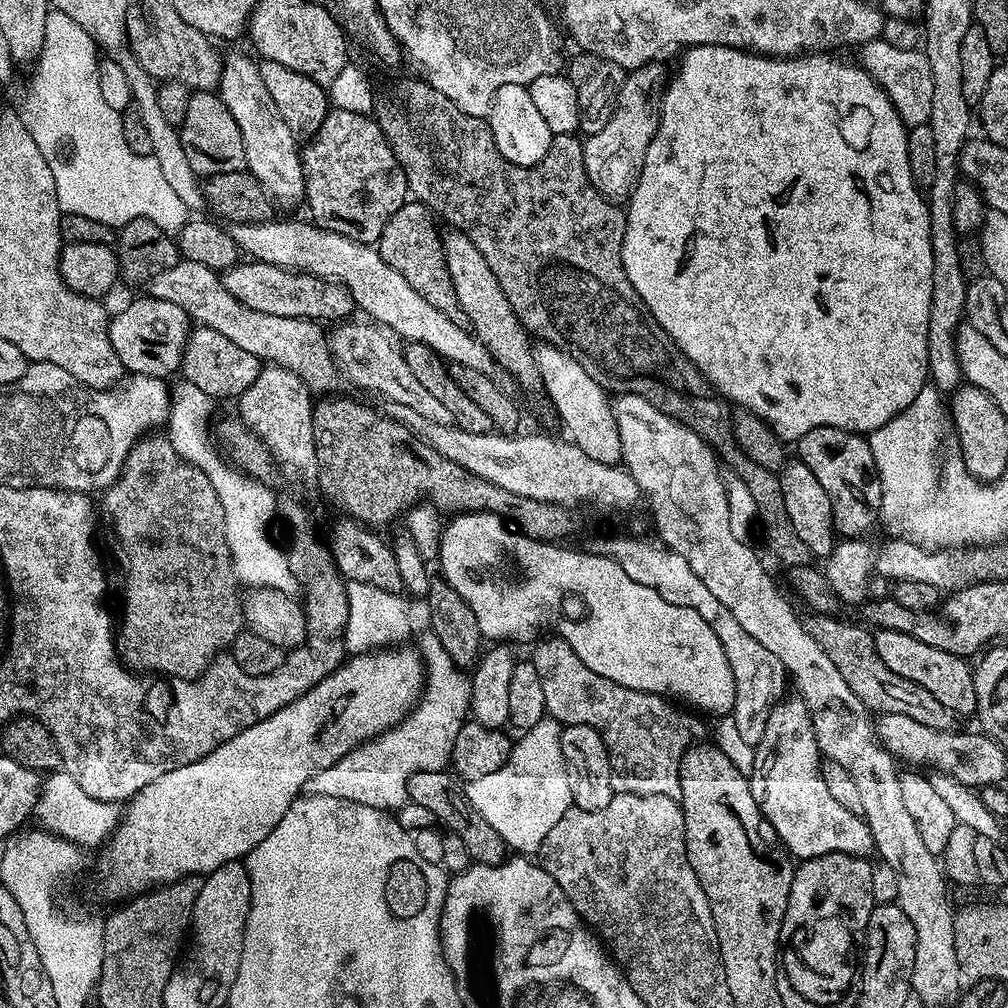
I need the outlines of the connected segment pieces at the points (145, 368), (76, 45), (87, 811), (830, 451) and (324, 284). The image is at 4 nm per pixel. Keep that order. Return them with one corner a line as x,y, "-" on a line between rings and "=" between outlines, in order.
159,294
132,300
120,313
111,317
108,325
110,342
129,373
138,376
168,378
181,367
184,348
190,335
190,317
174,302
=
55,10
49,11
46,26
48,38
42,49
44,72
40,72
40,88
44,88
44,92
27,89
28,109
23,109
22,115
34,142
38,142
38,150
42,150
42,158
46,158
50,172
54,174
61,213
69,217
85,215
113,230
132,226
135,220
149,220
149,225
161,228
163,232
179,233
190,219
189,210
166,182
155,157
151,154
143,156
128,145
124,120
116,113
115,106
104,97
104,88
100,85
101,57
98,55
96,41
90,34
86,34
86,30
82,30
82,26
78,26
78,22
74,22
74,18
=
63,770
55,771
52,776
43,781
40,797
36,803
34,813
35,819
40,819
39,827
46,832
53,832
55,836
62,836
65,840
73,843
85,844
104,841
116,831
121,819
122,808
119,803
111,800
99,800
98,797
90,795
69,772
=
818,426
801,436
798,444
804,447
804,464
814,470
814,478
830,494
835,531
844,536
860,536
870,531
876,520
881,519
883,492
869,441
859,432
=
252,258
248,262
249,264
237,263
223,273
222,279
226,288
250,309
264,314
278,314
286,318
302,318
317,322
340,322
351,317
348,315
354,311
353,298
342,284
258,259

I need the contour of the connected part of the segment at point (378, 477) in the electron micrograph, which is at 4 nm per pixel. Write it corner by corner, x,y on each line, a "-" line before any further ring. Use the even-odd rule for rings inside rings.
324,398
324,400
315,405
315,435
316,435
316,450
317,450
317,461
320,464
320,471
318,473
318,479
320,484
324,487
324,492
333,500
336,504
341,504
345,508
347,515
353,520
359,520
361,524
365,526
376,526
372,524
388,524
395,516
398,518
403,517
409,509
419,505
425,498
427,503
435,506
437,509
444,510
449,508
452,514
463,514
465,512
493,512
499,516
507,518
509,521
517,520
519,527
523,529
527,535
535,536
538,540
547,541
548,536
548,520
550,524
550,505
546,501
539,501
537,498
528,498
519,496
516,493
511,493
510,490
504,490
501,486
492,485
488,481
484,481
482,477
475,476
475,474
467,472
460,465
456,465
454,462
442,454
438,453
432,447
429,447
427,443
418,442
417,435
411,431
406,425
400,421
392,420
386,416
383,411
371,408
368,404
363,404
360,400
328,400
332,398

